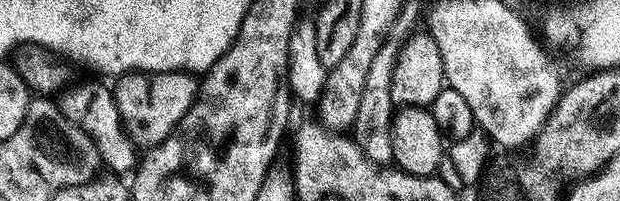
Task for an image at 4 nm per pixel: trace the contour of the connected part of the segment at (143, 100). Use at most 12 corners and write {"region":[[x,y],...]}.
{"region":[[181,70],[128,72],[113,93],[136,147],[166,140],[197,97]]}

